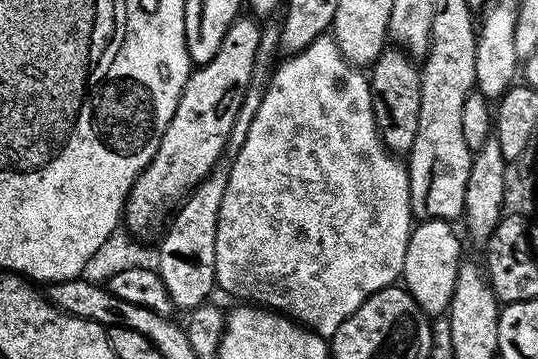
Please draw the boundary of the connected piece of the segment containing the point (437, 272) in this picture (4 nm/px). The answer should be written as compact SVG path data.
M420 220L412 227L411 237L407 243L401 284L417 302L417 306L421 306L421 310L432 318L442 316L447 312L453 298L453 286L457 286L457 270L461 263L459 236L451 228L454 227L445 220Z

